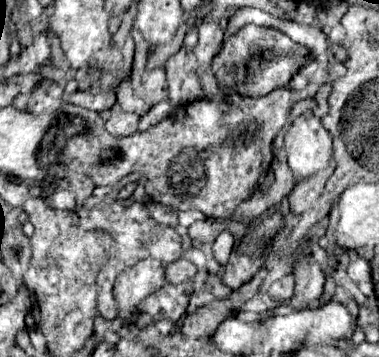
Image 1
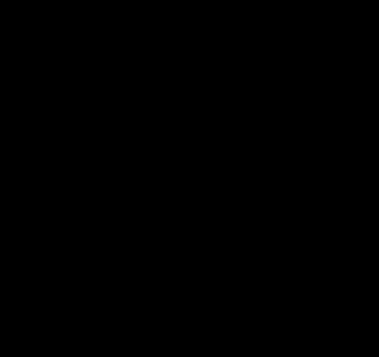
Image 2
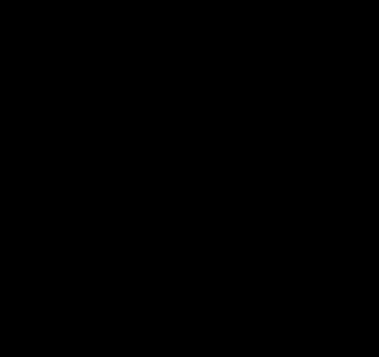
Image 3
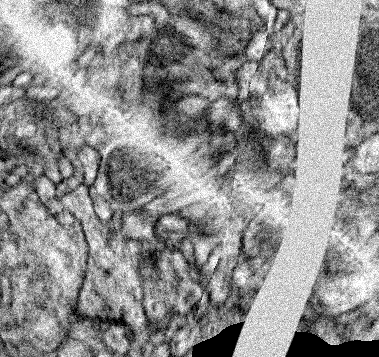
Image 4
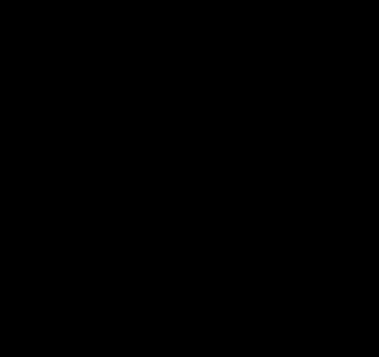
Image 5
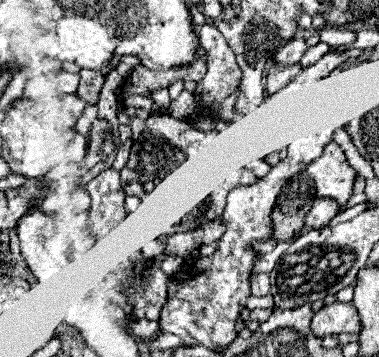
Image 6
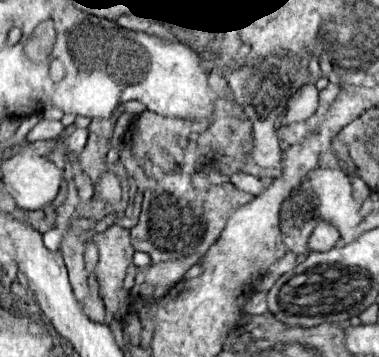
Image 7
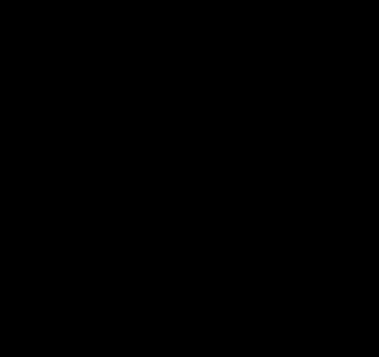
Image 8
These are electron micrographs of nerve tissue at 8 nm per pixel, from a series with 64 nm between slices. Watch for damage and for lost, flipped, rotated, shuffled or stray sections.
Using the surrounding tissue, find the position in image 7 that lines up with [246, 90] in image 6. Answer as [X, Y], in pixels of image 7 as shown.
[258, 143]

